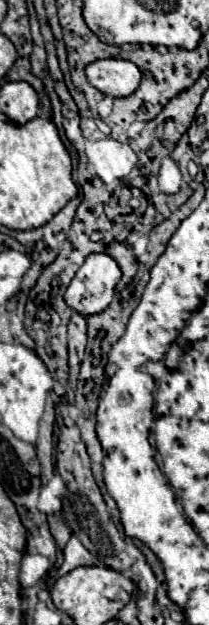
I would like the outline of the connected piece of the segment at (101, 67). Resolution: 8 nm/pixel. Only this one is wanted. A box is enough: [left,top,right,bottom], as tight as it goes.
[85,59,141,97]

